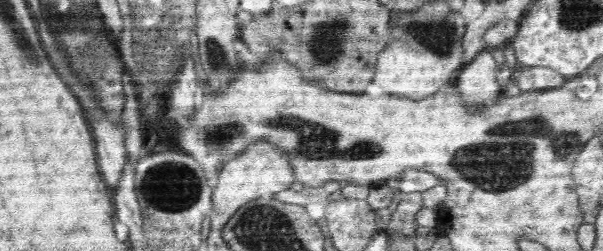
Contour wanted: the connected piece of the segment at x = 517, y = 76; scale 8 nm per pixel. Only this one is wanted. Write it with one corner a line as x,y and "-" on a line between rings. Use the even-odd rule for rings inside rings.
518,64
511,78
520,92
560,87
568,78
549,67

